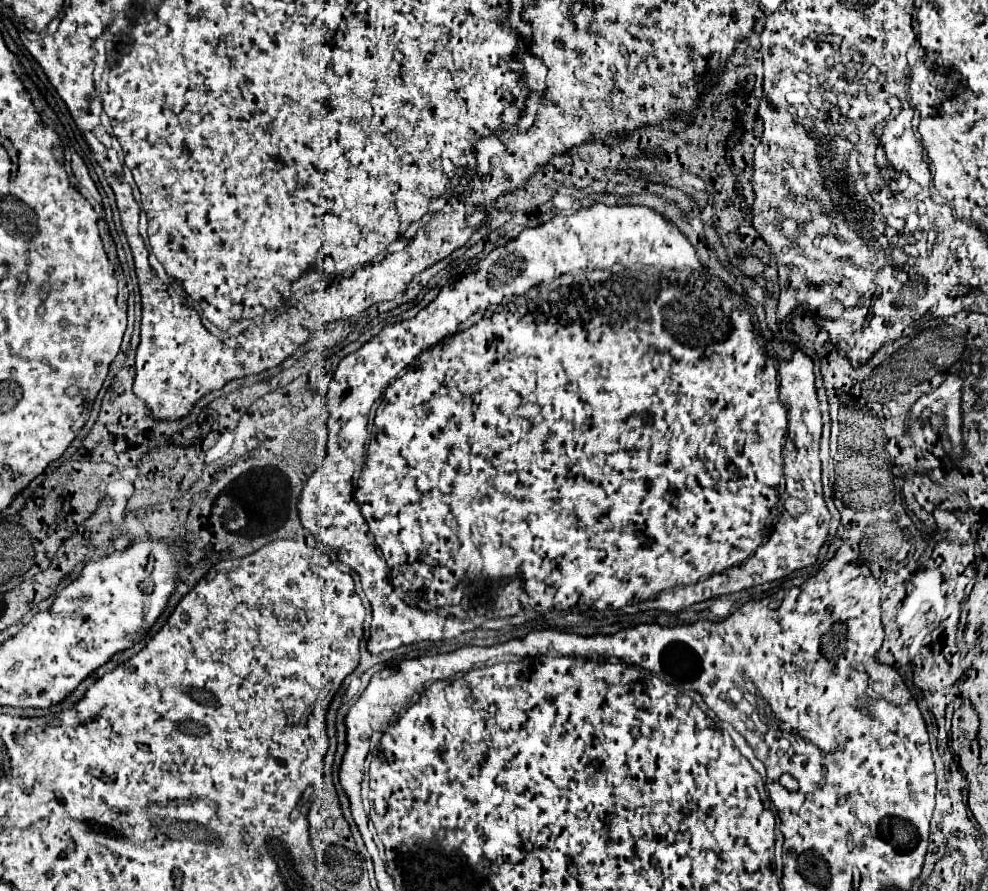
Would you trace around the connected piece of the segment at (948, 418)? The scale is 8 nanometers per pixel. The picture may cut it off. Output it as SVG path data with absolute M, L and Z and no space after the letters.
M951 374L945 378L945 382L931 394L921 396L911 408L909 408L909 418L921 416L923 410L931 410L933 414L941 414L945 420L945 430L947 436L953 444L951 456L959 458L963 456L965 442L963 442L963 412L961 412L961 390L963 390L963 378L957 374Z

